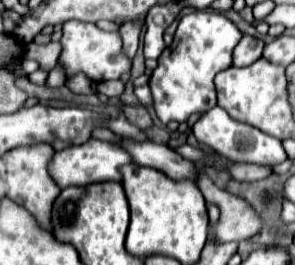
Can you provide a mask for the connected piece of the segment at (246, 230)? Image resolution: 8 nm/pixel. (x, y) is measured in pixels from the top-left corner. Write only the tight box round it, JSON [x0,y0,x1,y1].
[197,162,263,242]

